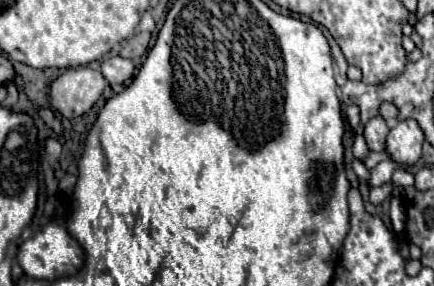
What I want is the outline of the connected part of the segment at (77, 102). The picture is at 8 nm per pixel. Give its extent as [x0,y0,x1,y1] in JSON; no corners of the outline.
[51,67,107,119]

